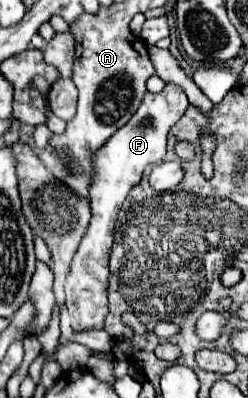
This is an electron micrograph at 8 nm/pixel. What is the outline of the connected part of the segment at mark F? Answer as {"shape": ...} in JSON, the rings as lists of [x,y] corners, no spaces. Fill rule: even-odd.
{"shape":[[[166,84],[160,94],[146,92],[140,108],[130,118],[126,126],[122,126],[108,142],[102,152],[94,154],[96,176],[90,192],[92,220],[86,236],[80,242],[80,248],[74,254],[68,278],[66,278],[66,308],[72,318],[74,330],[90,330],[104,328],[104,320],[108,314],[108,256],[114,242],[114,224],[120,212],[122,202],[126,200],[130,188],[142,180],[142,172],[148,166],[158,164],[166,154],[166,134],[178,122],[188,106],[188,98],[184,90],[176,84]]]}

